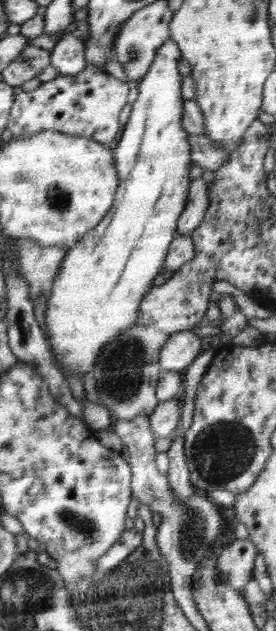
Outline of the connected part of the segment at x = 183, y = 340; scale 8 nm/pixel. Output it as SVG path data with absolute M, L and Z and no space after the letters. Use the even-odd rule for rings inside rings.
M191 330L179 331L169 336L160 352L162 370L186 371L203 351L204 339L195 336Z

